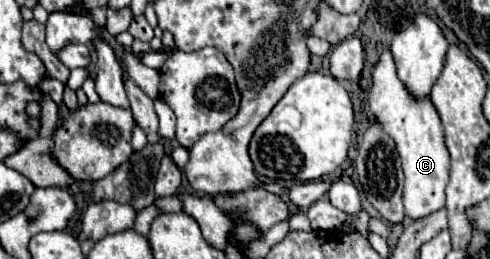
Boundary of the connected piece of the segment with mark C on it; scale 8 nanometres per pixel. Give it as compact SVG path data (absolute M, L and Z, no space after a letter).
M385 48L379 62L373 66L373 84L367 98L369 110L375 122L383 126L383 132L395 140L405 184L403 184L403 206L409 220L425 218L445 206L445 188L449 184L449 152L443 140L441 118L431 102L431 98L415 98L411 90L399 80L393 54Z

